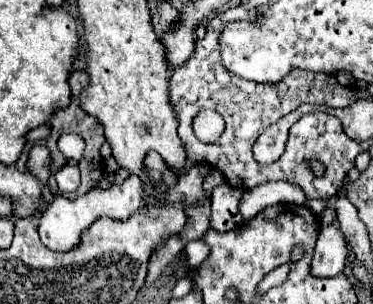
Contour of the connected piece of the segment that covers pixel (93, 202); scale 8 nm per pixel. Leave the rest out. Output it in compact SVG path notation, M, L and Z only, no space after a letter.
M126 177L126 181L122 185L112 185L106 191L94 189L74 201L66 199L64 195L56 195L54 201L42 211L40 225L38 225L40 241L52 251L70 251L78 243L82 231L90 223L94 223L94 219L98 219L102 215L112 217L112 219L126 219L148 201L148 195L152 195L152 193L146 193L146 185L142 183L140 177Z

